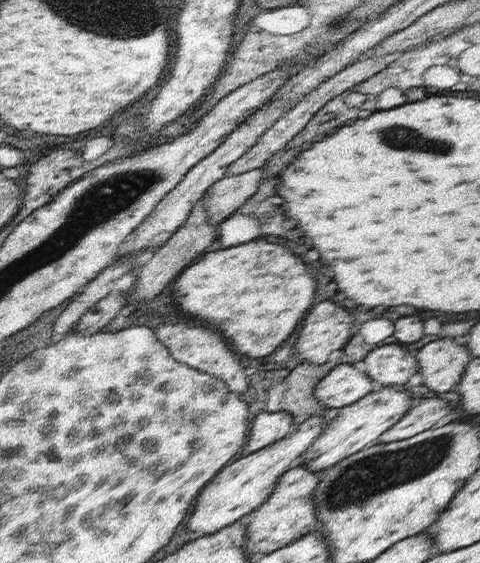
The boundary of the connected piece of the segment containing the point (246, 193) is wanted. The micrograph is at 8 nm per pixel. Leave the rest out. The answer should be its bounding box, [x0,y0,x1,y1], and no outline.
[205,167,262,228]

